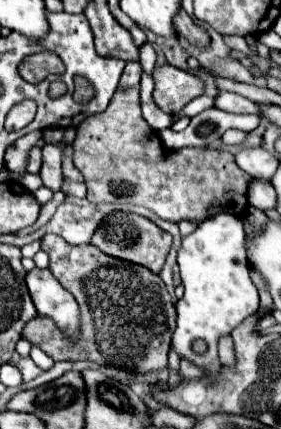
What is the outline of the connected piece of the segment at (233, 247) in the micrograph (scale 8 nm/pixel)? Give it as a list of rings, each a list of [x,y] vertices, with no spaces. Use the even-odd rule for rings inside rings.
[[[219,213],[205,219],[191,235],[183,237],[177,253],[181,281],[185,295],[177,301],[177,329],[171,339],[171,349],[181,357],[201,367],[203,373],[215,377],[221,371],[217,343],[221,337],[231,335],[233,329],[259,309],[257,287],[249,279],[249,261],[245,251],[243,219],[227,213]],[[193,339],[205,339],[209,349],[205,355],[197,355],[191,349]]]

